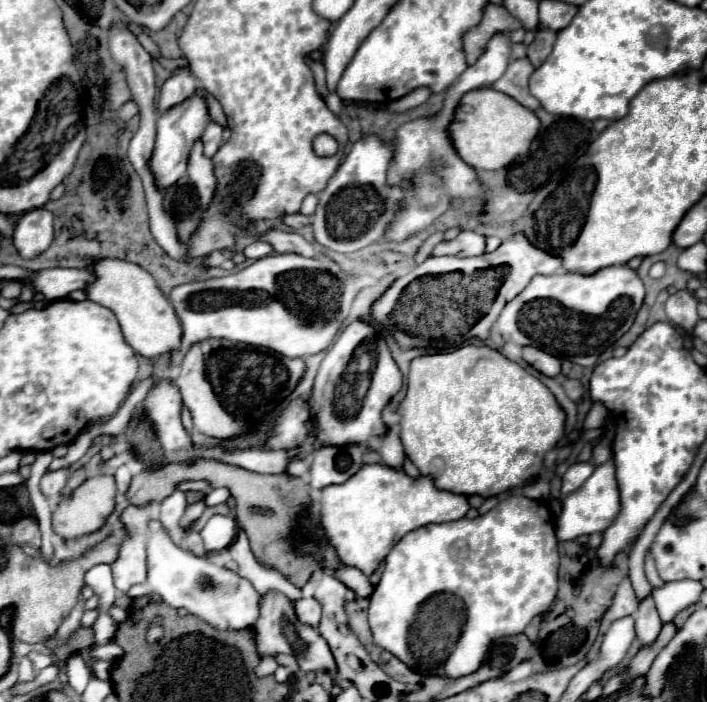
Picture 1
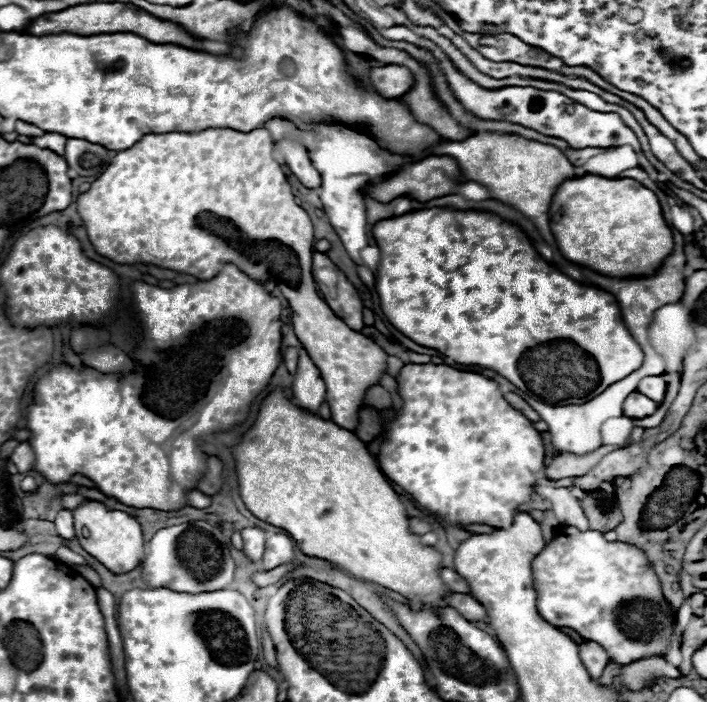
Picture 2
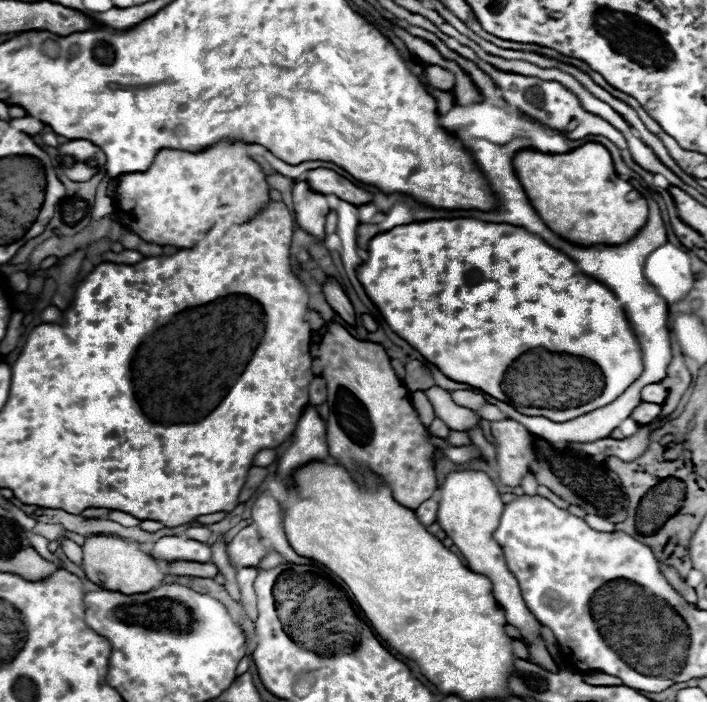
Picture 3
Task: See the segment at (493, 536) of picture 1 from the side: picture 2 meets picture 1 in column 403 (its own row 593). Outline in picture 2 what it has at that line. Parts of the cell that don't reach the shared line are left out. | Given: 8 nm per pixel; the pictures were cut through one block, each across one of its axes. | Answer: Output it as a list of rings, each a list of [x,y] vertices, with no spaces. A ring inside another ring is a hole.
[[[560,526],[554,540],[532,562],[538,612],[554,626],[568,626],[582,638],[604,646],[610,660],[630,664],[644,656],[666,656],[674,634],[676,618],[662,598],[660,582],[644,552],[632,544],[608,542],[598,530],[580,532]],[[632,602],[644,606],[644,620],[622,620],[622,608]]]

